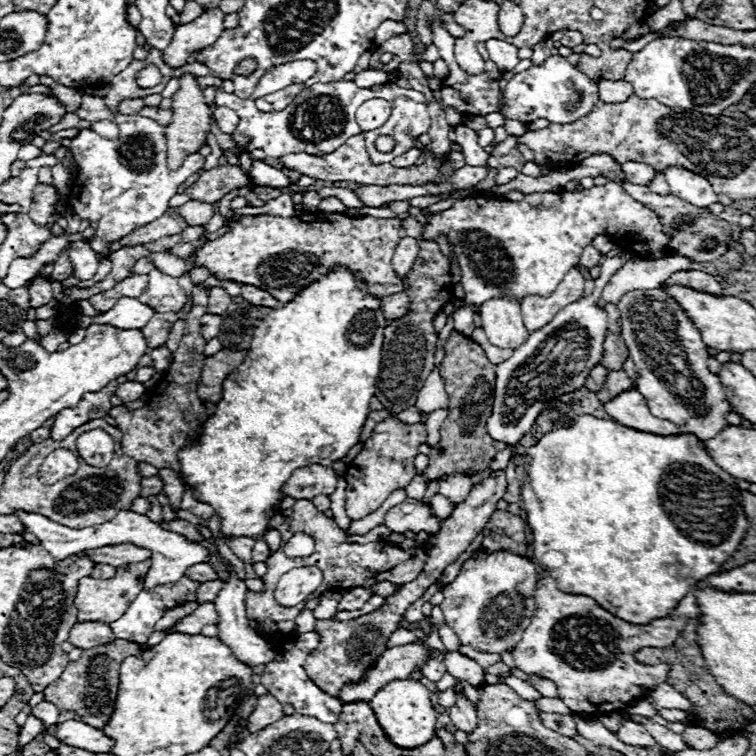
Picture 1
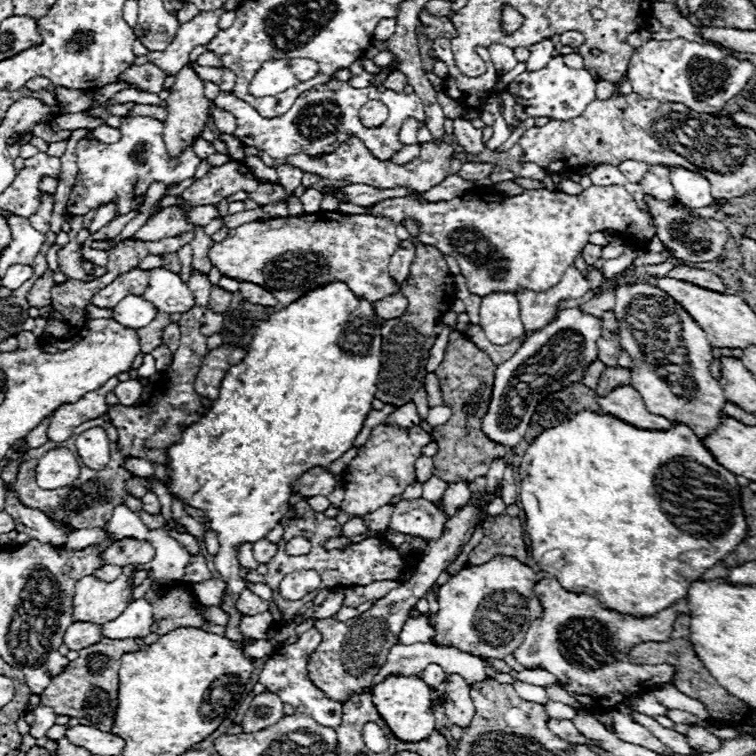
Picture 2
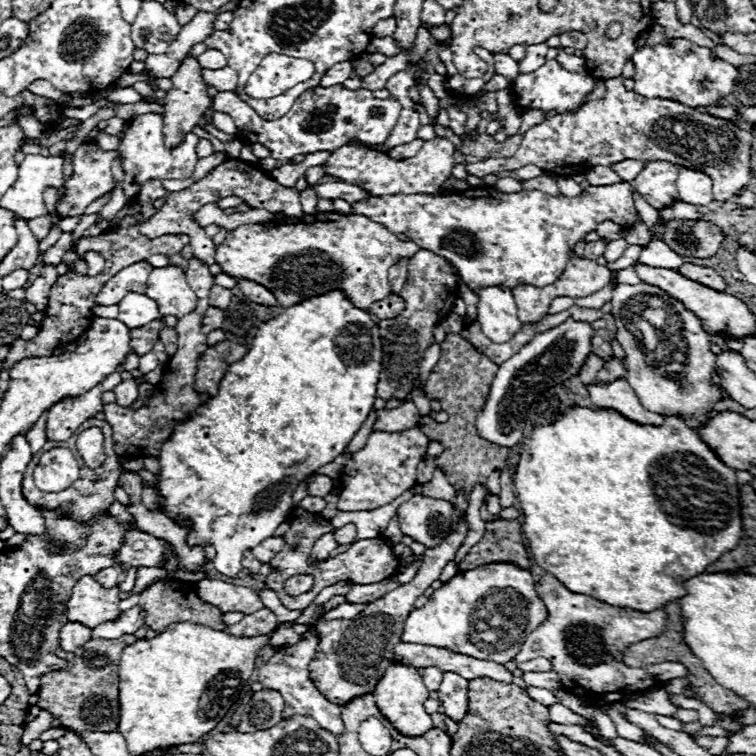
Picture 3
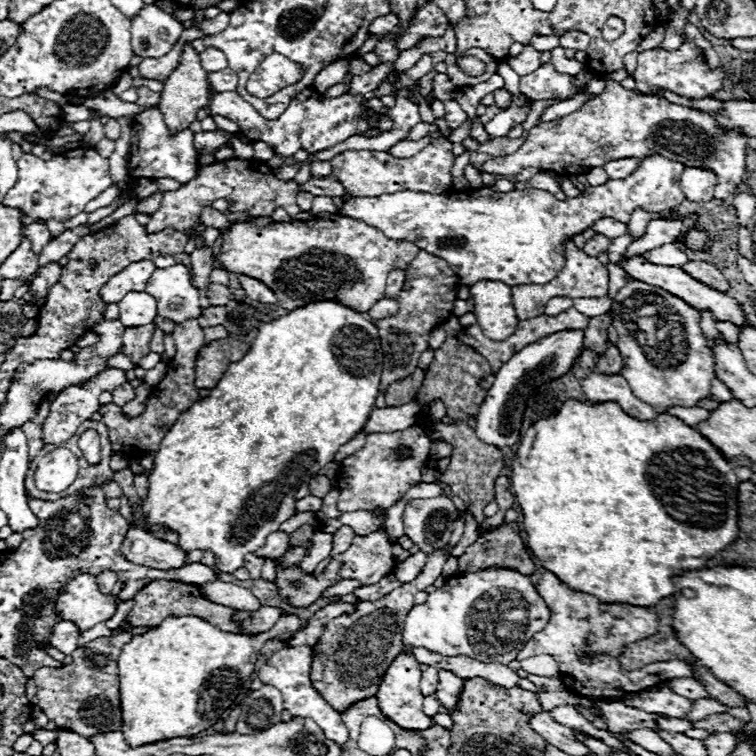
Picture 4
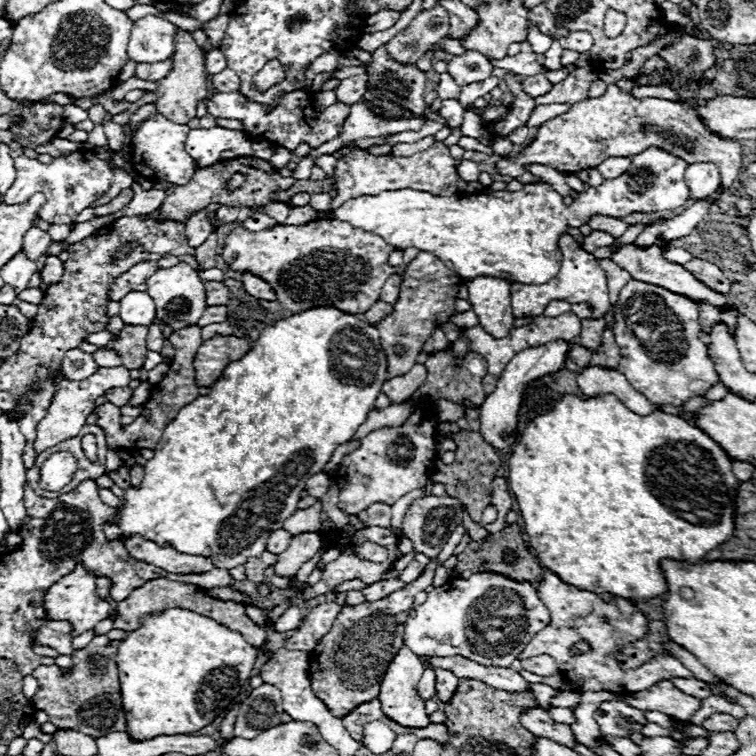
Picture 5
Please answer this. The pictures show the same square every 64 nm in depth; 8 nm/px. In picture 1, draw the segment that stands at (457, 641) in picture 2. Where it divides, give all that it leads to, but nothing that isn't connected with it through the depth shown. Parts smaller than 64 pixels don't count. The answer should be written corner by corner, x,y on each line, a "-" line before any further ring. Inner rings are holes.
510,552
470,558
464,562
454,582
442,588
444,622
454,630
462,646
470,646
482,654
510,652
520,642
534,616
536,582
536,566
528,558
-
400,628
398,632
394,632
394,636
390,636
388,644
394,646
394,644
412,644
412,642
418,642
426,638
426,634
422,630
408,630
408,628

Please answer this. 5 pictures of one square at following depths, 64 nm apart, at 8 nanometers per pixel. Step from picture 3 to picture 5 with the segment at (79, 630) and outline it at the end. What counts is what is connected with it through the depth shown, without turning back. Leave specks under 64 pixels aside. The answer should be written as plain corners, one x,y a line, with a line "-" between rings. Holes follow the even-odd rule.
48,620
40,630
36,630
32,644
50,646
60,654
72,654
72,636
70,624
62,620

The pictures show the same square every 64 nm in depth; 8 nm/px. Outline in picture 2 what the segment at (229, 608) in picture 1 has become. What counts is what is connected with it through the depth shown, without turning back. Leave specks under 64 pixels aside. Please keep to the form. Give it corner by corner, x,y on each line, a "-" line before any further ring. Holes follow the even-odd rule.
334,282
334,284
328,284
326,288
318,288
314,292
308,292
306,296
302,296
300,300
288,304
286,308
282,308
280,312
272,314
268,320
264,320
258,328
256,328
256,334
250,342
250,348
248,348
248,354
244,356
242,362
238,362
236,366
232,366
228,370
228,374
224,376
222,384
220,384
220,396
212,402
212,406
208,408
208,412
198,420
194,422
192,426
184,428
182,430
182,440
174,446
168,448
166,456
168,456
168,464
166,464
166,470
168,470
168,484
166,484
166,490
176,496
182,504
188,504
192,508
198,508
198,510
204,510
204,528
206,530
212,530
216,532
216,538
218,538
218,544
220,544
220,552
214,556
214,566
216,570
228,580
228,598
224,602
224,612
228,612
232,616
230,624
226,626
226,636
230,636
230,640
246,640
244,636
240,636
238,632
238,624
242,620
242,614
234,608
234,600
238,598
240,590
244,590
244,584
242,584
242,578
238,576
240,572
240,562
238,562
238,546
244,544
244,542
258,542
262,538
266,538
266,534
286,516
286,512
290,510
290,504
288,504
288,498
292,494
292,484
308,470
312,470
314,466
328,466
332,464
336,458
340,458
346,450
352,448
352,442
354,438
358,436
358,432
362,430
362,424
368,416
368,412
372,410
372,400
374,400
374,394
376,394
376,380
378,380
378,374
380,374
380,354
382,354
382,336
380,336
380,318
374,314
374,308
370,302
366,300
358,300
350,288
342,282
-
252,640
252,644
246,646
246,656
262,658
262,656
270,656
274,652
274,646
268,640

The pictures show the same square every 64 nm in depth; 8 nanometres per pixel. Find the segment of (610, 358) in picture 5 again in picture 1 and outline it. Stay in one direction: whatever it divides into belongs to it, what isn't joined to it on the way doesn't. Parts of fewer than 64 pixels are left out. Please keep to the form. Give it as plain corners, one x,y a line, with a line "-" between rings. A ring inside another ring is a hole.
612,370
608,372
608,378
606,378
606,384
602,386
600,392
596,392
596,396
606,402
610,398
614,398
614,394
618,392
624,392
626,388
632,388
632,380
628,378
628,374
624,370

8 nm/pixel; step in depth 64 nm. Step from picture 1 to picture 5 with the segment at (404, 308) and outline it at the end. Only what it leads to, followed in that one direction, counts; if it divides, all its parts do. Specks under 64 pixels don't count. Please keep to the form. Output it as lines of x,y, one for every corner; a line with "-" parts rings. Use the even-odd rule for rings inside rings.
378,300
368,312
364,312
364,318
366,318
368,324
374,326
374,324
378,324
382,318
386,318
392,310
394,310
392,304
386,304
386,302
380,302
380,300

